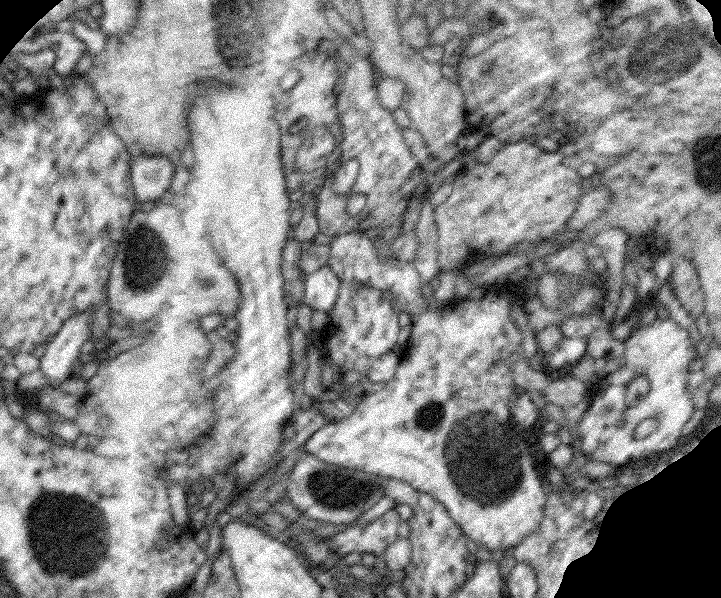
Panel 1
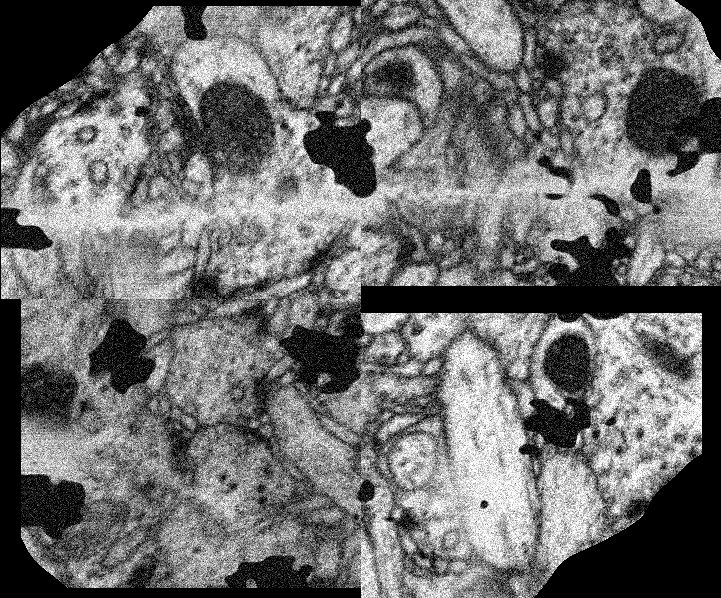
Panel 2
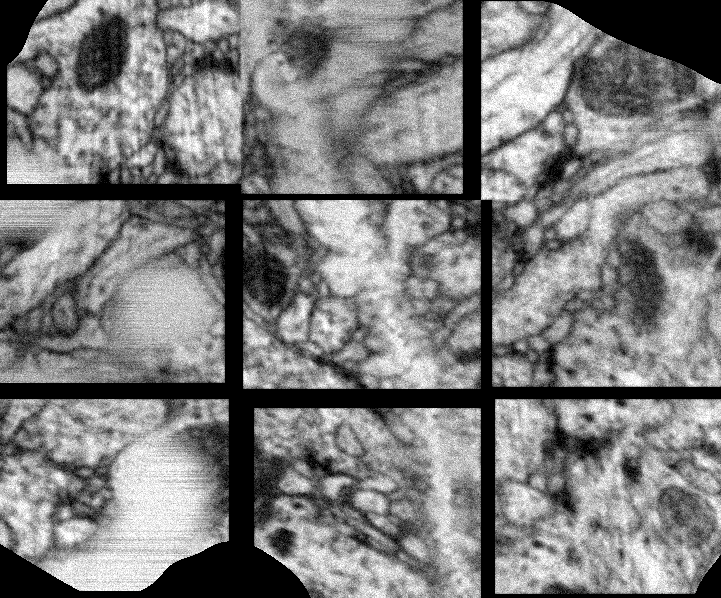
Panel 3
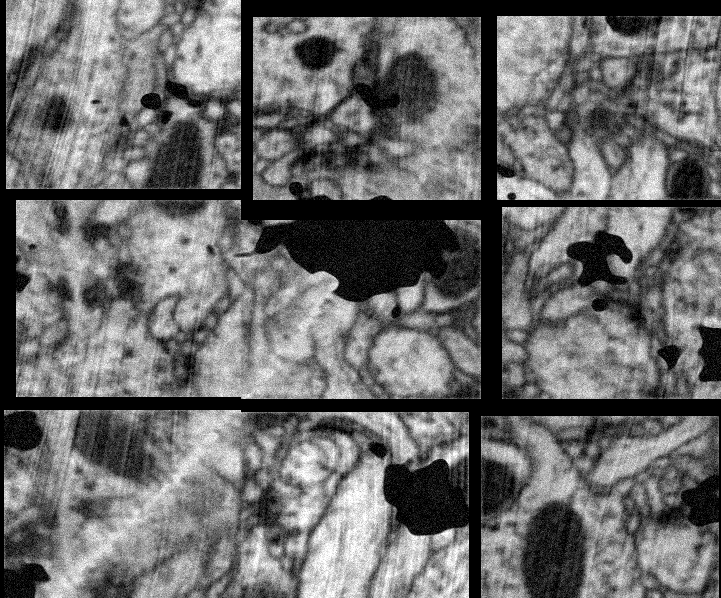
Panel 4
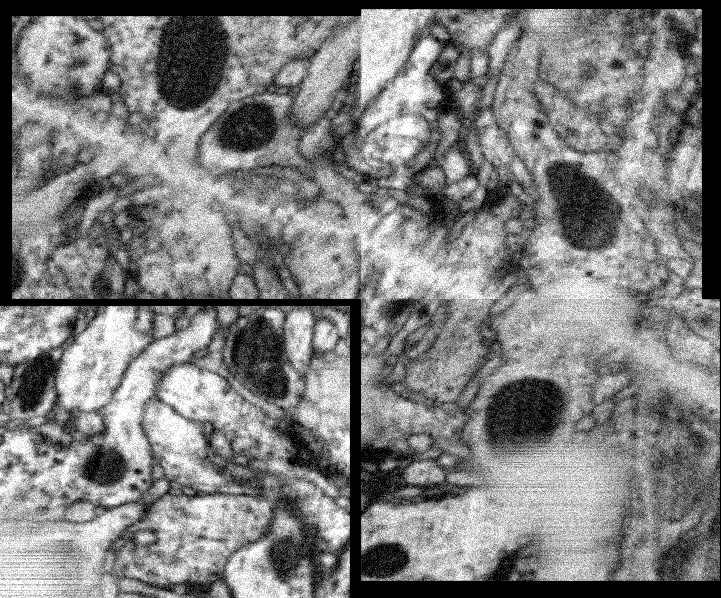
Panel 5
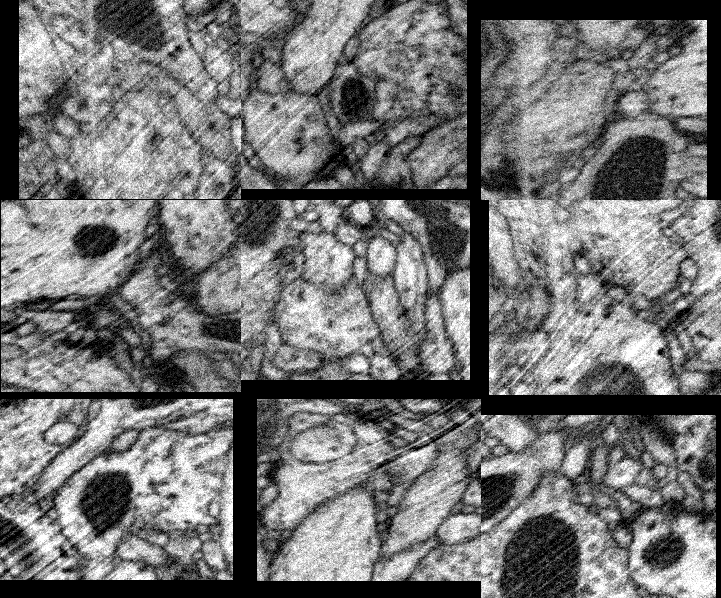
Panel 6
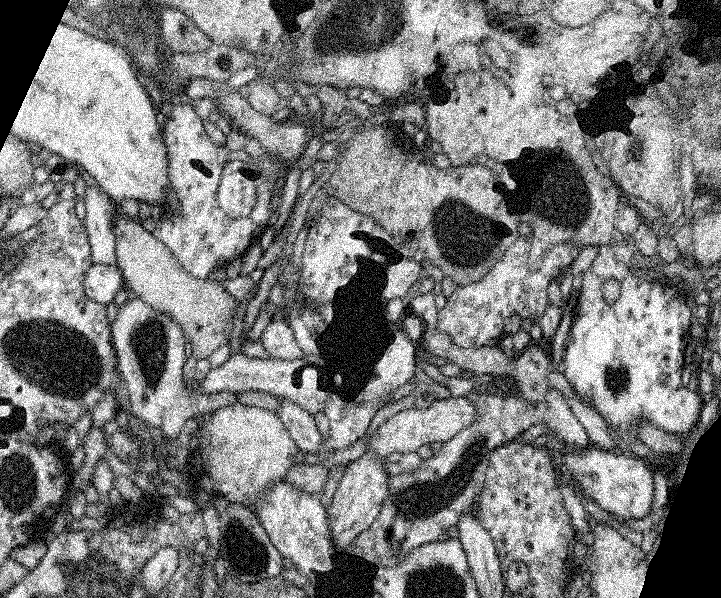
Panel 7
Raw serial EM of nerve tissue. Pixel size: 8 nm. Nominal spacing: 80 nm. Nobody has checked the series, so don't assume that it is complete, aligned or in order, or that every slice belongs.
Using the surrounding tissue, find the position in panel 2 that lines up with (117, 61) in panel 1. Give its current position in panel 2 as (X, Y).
(593, 537)

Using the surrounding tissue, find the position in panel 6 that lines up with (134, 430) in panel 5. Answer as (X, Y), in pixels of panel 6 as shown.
(76, 547)

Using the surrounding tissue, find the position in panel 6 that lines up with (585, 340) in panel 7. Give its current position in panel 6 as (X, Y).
(67, 283)

